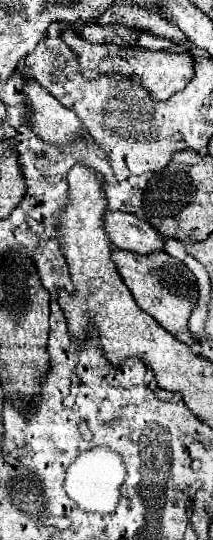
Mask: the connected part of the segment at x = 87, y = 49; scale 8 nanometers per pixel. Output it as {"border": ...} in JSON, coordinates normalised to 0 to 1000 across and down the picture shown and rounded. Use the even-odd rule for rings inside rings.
{"border":[[[343,50],[296,57],[305,80],[362,94],[380,109],[380,131],[399,143],[455,143],[512,131],[559,131],[559,135],[606,135],[662,143],[681,165],[728,180],[728,183],[793,183],[812,172],[850,169],[906,143],[915,143],[915,109],[887,98],[793,98],[793,94],[690,94],[662,87],[587,87],[587,83],[540,83],[540,80],[418,80],[371,69],[371,61],[343,61]],[[333,57],[333,69],[315,72],[315,61]],[[362,83],[362,87],[343,87]]]}

